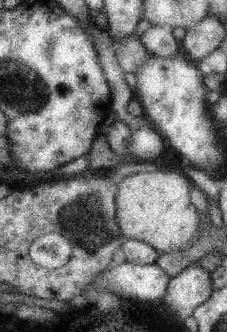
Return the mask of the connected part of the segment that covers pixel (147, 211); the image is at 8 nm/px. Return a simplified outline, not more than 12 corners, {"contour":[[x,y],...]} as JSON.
{"contour":[[181,172],[124,177],[123,239],[159,254],[190,247],[199,215]]}

